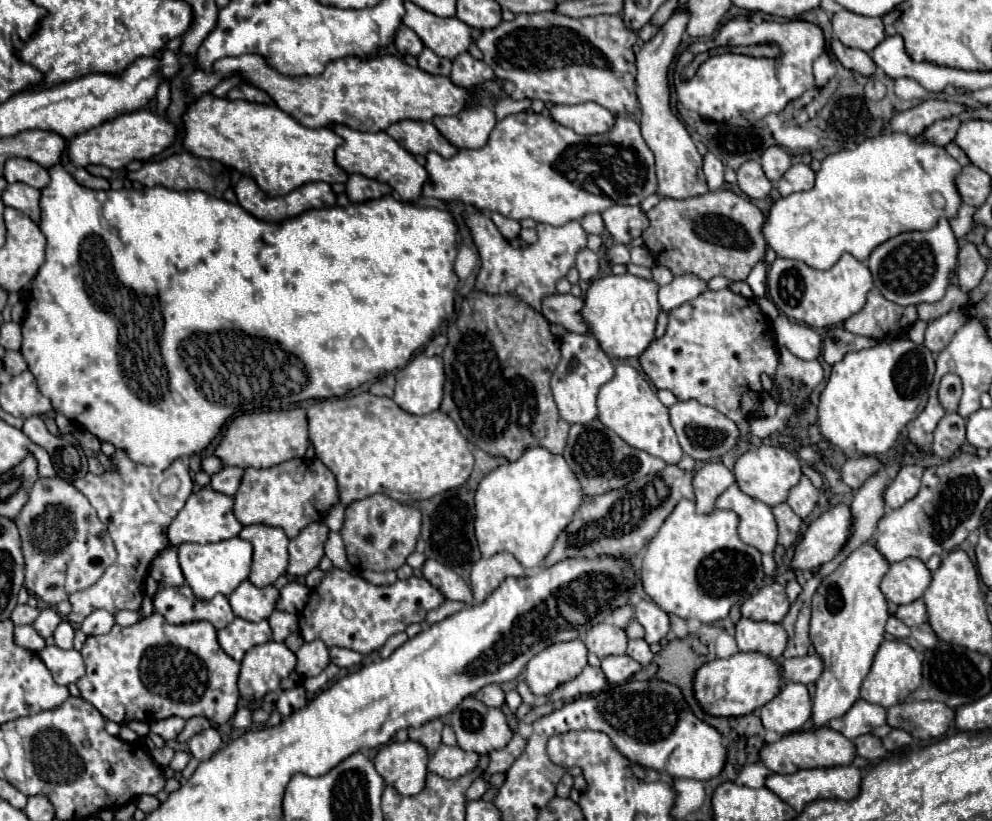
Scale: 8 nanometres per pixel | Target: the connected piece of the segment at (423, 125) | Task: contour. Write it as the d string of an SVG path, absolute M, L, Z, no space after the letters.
M404 119L392 123L386 133L412 155L426 155L430 151L436 151L442 157L452 157L458 151L440 135L440 131L430 121Z

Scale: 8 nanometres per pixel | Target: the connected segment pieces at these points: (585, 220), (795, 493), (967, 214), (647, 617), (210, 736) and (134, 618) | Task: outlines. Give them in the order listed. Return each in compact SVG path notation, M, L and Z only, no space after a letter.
M596 213L596 215L586 215L580 219L580 225L586 233L594 233L594 235L602 235L604 233L604 221L602 217Z
M802 475L800 481L798 481L798 485L794 485L794 489L790 489L786 503L792 507L792 511L798 517L806 519L810 515L810 511L816 507L818 493L820 491L812 485L812 481L806 475Z
M962 203L960 209L958 209L958 215L948 219L948 221L950 221L950 227L954 229L954 235L956 235L956 237L962 237L962 235L966 235L970 229L974 229L972 215L974 215L974 207Z
M640 601L634 607L634 617L642 623L642 627L646 629L646 643L658 643L662 637L666 637L668 629L670 629L670 619L668 615L652 601Z
M206 729L202 733L196 733L190 741L188 741L190 753L192 757L196 757L198 761L206 761L208 757L212 757L220 747L222 747L222 739L218 735L216 729Z
M122 611L122 613L116 613L114 619L118 625L134 625L142 619L142 615L138 611Z

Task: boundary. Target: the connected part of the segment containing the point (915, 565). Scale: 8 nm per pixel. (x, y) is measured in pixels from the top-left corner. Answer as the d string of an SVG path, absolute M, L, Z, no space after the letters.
M912 557L906 561L892 563L880 583L880 589L888 601L896 605L906 605L920 599L930 581L932 575L926 565L920 559Z

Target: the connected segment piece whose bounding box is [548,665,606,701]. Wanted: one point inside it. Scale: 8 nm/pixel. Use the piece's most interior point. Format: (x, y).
(591, 680)

